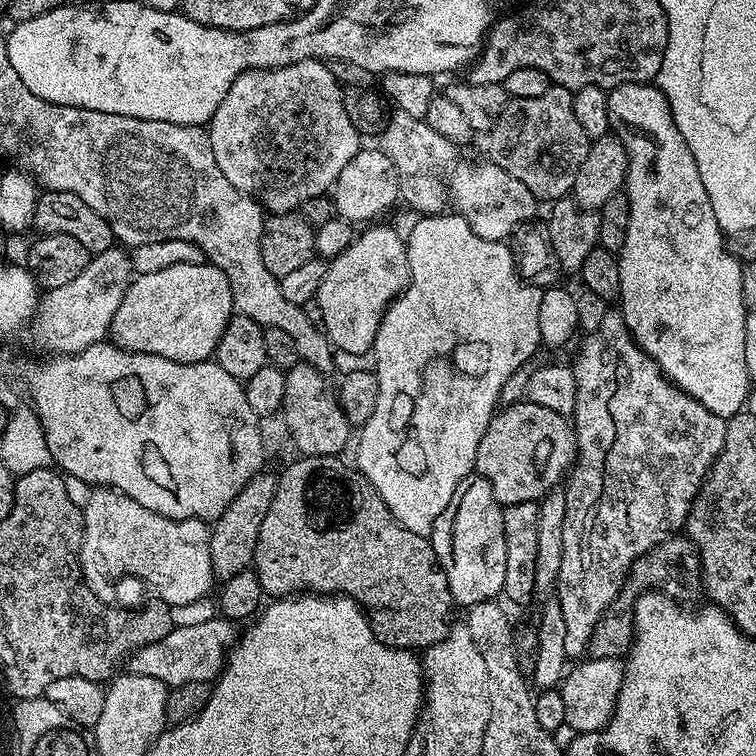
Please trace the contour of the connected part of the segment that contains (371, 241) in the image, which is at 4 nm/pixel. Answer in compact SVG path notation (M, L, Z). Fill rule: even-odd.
M377 223L363 229L340 254L330 260L316 299L322 308L321 325L337 351L362 354L375 347L381 318L408 284L408 246L394 227Z

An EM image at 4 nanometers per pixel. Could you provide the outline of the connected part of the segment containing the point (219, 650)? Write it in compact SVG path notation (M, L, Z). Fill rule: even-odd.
M217 618L210 622L202 622L199 626L172 627L170 634L162 638L162 642L150 642L150 646L142 646L133 652L126 661L126 668L131 675L145 676L146 678L158 678L158 682L167 684L169 689L182 686L186 682L202 682L208 684L215 681L220 673L224 671L224 662L232 651L233 644L238 639L237 625L231 620Z

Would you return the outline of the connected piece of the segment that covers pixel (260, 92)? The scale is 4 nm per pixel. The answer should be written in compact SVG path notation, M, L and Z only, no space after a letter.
M304 59L291 63L290 66L286 67L252 69L249 72L243 72L234 80L234 85L230 86L230 91L226 94L226 97L222 98L222 103L209 120L206 130L218 170L229 179L230 185L244 195L251 196L271 215L299 211L302 202L306 202L309 198L320 197L329 193L335 187L336 180L342 174L343 167L350 162L350 159L354 158L354 154L359 152L362 146L361 135L353 123L350 122L349 115L346 114L343 89L343 85L340 85L337 79L334 78L331 67L325 61L320 60Z

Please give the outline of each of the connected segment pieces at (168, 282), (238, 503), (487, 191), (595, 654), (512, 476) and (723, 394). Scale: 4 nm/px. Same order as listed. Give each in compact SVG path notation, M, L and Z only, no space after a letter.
M207 262L198 266L175 264L167 270L158 270L154 274L139 274L133 279L122 298L122 306L118 306L112 319L110 340L117 348L124 348L128 352L161 356L183 364L197 364L215 353L233 315L230 282L226 274L218 270L218 266Z
M261 470L257 476L250 478L250 482L246 482L238 498L234 498L234 502L211 525L210 562L212 575L217 581L229 580L234 578L234 574L242 574L253 567L258 530L262 530L262 518L266 518L266 510L270 510L270 502L274 502L276 482L275 475L271 476L268 470Z
M484 162L481 168L462 164L450 176L450 204L456 207L453 208L455 215L461 216L470 230L478 234L478 238L507 241L508 235L511 237L517 229L533 219L531 216L538 207L537 198L530 194L530 190L526 190L526 186L522 186L522 182L518 182L518 178L514 178L514 174L506 174L506 170L491 162Z
M677 534L666 538L656 548L650 549L646 555L640 557L628 574L627 580L620 587L619 594L614 602L594 626L590 634L587 655L593 660L598 658L614 658L615 660L627 657L631 647L634 629L632 627L632 608L636 599L643 592L656 589L668 593L674 600L681 602L696 602L702 596L702 573L700 570L700 555L687 535Z
M525 399L523 402L517 402L501 407L493 416L490 426L486 426L486 434L482 434L482 442L478 442L478 454L476 455L476 467L475 471L482 478L486 478L486 482L490 482L490 490L494 490L494 498L502 506L510 504L521 504L522 502L530 502L535 500L537 502L544 499L549 492L553 491L557 487L556 484L560 480L560 475L567 473L569 469L576 463L576 429L573 421L567 416L558 414L554 410L546 410L546 406L538 406L533 400Z
M655 83L620 84L608 92L608 113L612 123L611 131L620 139L628 155L628 173L624 176L624 188L630 202L630 227L626 229L626 242L622 242L618 259L618 278L620 279L620 295L618 297L620 313L631 330L636 344L659 367L667 378L686 393L690 393L699 404L706 406L714 414L724 419L731 419L746 405L750 377L746 370L746 360L743 355L745 342L745 318L748 313L742 294L742 264L728 252L726 233L718 226L718 218L714 218L714 206L710 206L710 198L706 194L706 186L702 186L702 178L698 174L698 166L694 166L694 154L690 154L690 146L686 146L686 138L678 134L678 126L672 117L670 102L657 88Z

